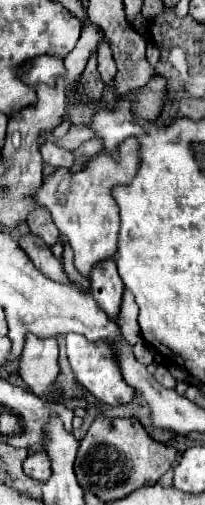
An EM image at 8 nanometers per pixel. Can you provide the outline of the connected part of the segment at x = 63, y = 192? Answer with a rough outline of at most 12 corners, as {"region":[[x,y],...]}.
{"region":[[137,140],[43,180],[39,204],[85,278],[115,254],[111,196],[139,166]]}

